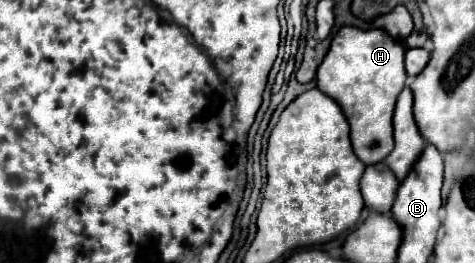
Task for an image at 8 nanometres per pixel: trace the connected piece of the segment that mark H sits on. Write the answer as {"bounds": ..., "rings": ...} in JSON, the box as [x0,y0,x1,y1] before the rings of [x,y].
{"bounds":[318,28,408,166],"rings":[[[340,28],[332,38],[328,54],[318,66],[318,90],[330,96],[342,108],[350,124],[354,154],[366,166],[380,164],[394,148],[392,112],[400,92],[408,82],[404,70],[404,52],[406,48],[392,36],[386,36],[382,30]]]}

